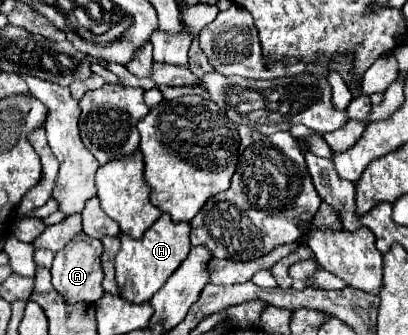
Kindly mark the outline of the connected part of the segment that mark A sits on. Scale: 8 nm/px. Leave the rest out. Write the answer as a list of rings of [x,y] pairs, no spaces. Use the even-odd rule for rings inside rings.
[[[76,236],[72,238],[56,256],[54,256],[54,264],[50,268],[52,272],[52,284],[54,288],[64,296],[64,300],[68,304],[78,304],[78,302],[96,302],[104,296],[102,290],[102,280],[104,280],[104,272],[102,272],[102,264],[100,264],[100,256],[96,252],[96,246],[88,242],[90,238],[86,236]]]

